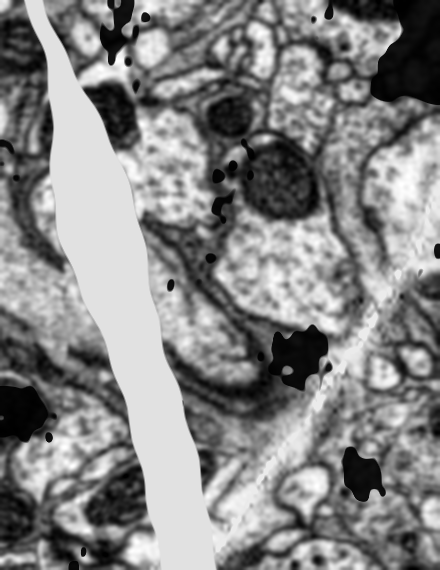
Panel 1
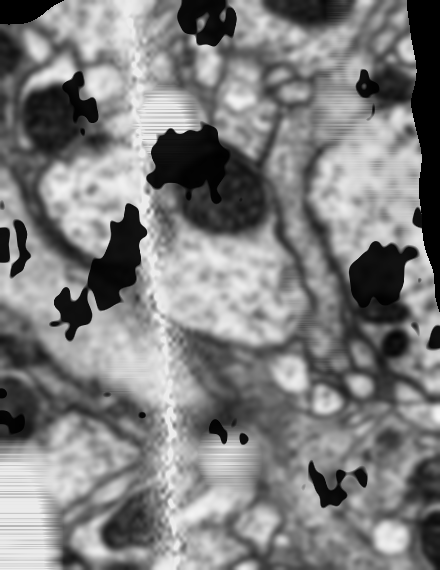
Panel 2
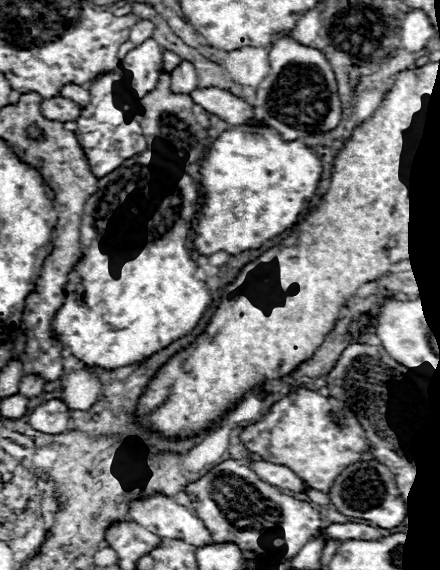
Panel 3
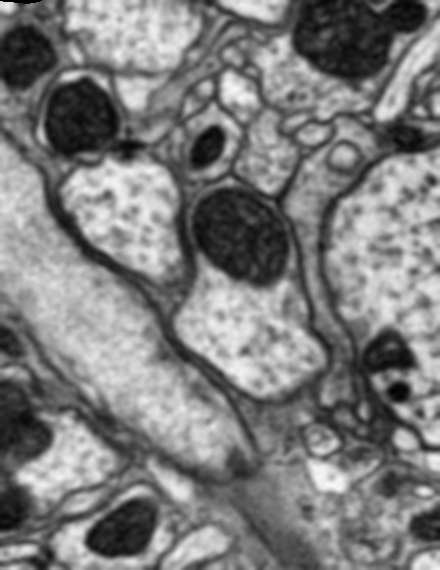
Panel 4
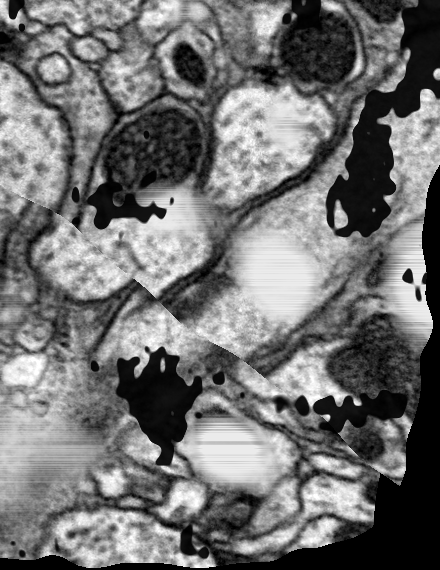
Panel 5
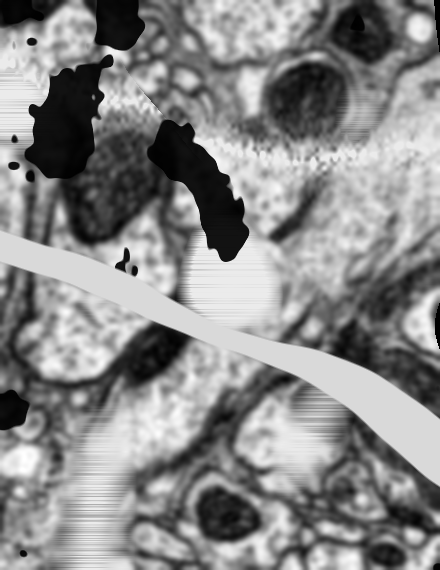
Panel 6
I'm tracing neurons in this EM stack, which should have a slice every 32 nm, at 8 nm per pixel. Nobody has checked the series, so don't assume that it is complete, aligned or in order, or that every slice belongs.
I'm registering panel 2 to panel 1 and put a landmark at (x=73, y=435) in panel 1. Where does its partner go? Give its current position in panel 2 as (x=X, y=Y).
(x=83, y=459)

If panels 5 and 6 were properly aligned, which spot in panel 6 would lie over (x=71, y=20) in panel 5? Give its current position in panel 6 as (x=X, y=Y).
(x=40, y=53)

